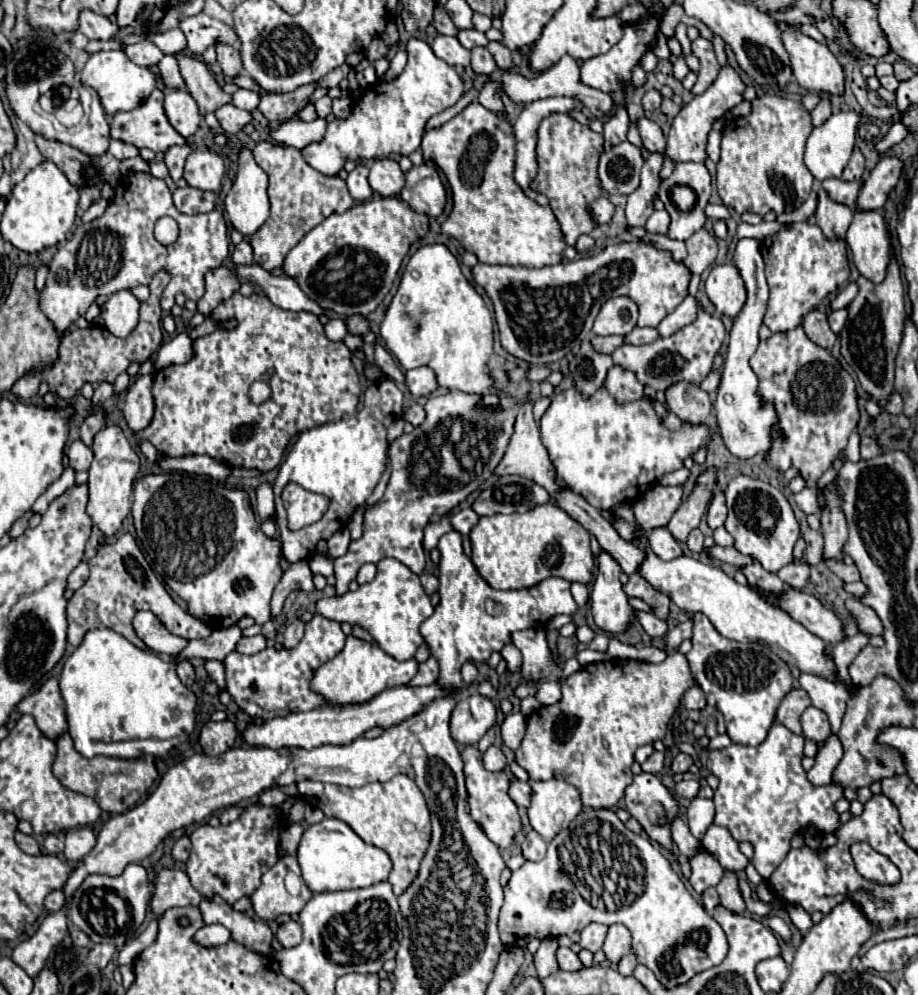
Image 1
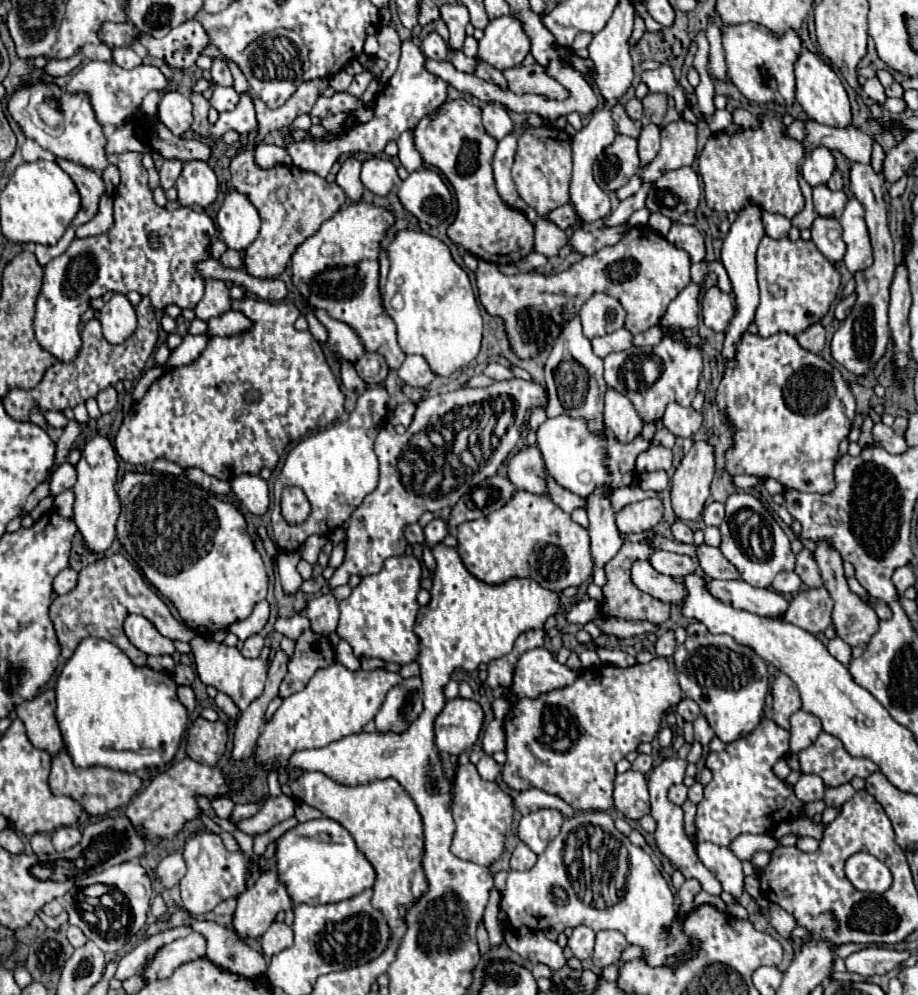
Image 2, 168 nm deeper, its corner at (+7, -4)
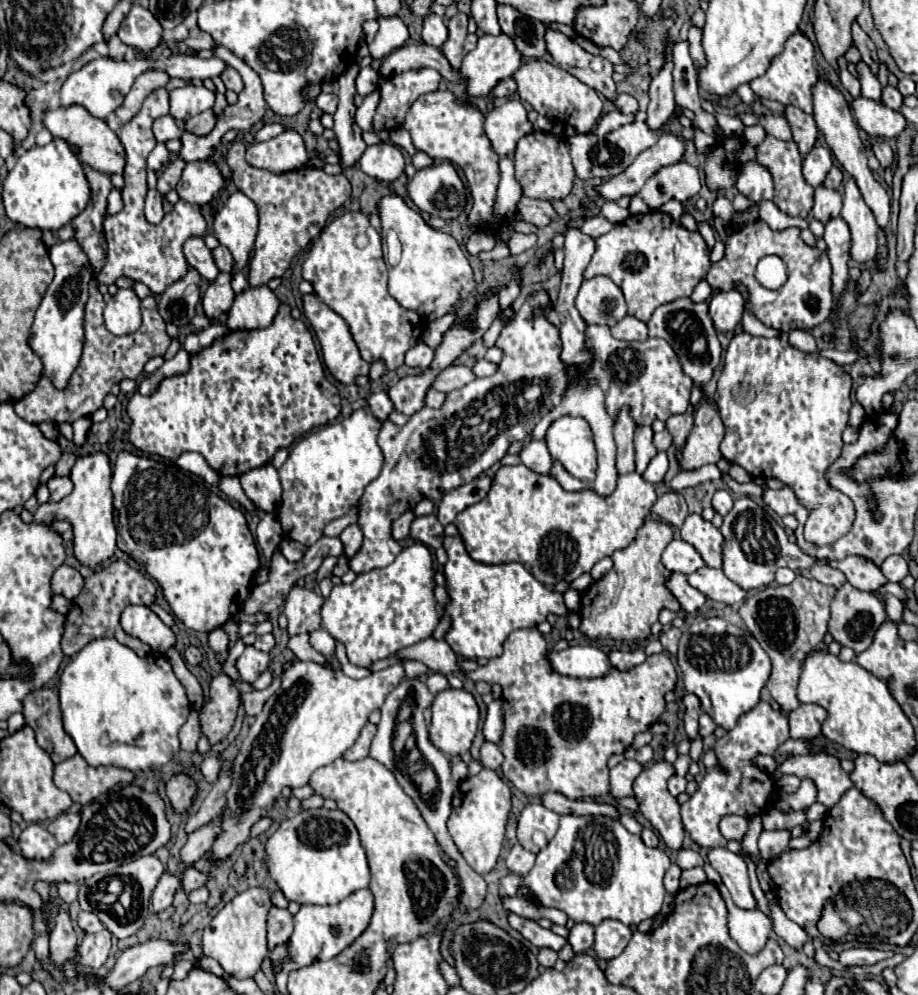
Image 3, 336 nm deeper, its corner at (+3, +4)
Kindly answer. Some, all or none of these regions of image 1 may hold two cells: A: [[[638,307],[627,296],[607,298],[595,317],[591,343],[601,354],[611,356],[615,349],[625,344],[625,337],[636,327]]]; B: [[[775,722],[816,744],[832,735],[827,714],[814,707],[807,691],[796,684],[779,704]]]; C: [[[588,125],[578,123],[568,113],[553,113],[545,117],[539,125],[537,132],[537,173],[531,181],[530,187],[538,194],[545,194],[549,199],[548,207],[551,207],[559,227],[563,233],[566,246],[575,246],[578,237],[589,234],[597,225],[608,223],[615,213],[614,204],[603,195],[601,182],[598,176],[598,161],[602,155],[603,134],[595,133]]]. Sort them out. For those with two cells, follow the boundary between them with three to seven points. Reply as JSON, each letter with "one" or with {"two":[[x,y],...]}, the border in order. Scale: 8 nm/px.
{"A":{"two":[[593,335],[620,334],[623,336]]},"B":{"two":[[811,703],[799,717],[802,734]]},"C":{"two":[[602,195],[589,205],[590,215],[597,224]]}}

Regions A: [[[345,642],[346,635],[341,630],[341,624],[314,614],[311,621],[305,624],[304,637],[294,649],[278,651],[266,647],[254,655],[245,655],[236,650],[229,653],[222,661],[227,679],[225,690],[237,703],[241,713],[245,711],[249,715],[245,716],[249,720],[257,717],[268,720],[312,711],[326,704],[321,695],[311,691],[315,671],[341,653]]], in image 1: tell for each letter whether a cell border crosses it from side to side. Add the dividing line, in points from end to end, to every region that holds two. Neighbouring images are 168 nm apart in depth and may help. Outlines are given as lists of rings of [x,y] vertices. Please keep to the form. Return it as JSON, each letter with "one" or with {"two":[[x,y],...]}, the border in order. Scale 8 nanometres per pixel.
{"A":"one"}

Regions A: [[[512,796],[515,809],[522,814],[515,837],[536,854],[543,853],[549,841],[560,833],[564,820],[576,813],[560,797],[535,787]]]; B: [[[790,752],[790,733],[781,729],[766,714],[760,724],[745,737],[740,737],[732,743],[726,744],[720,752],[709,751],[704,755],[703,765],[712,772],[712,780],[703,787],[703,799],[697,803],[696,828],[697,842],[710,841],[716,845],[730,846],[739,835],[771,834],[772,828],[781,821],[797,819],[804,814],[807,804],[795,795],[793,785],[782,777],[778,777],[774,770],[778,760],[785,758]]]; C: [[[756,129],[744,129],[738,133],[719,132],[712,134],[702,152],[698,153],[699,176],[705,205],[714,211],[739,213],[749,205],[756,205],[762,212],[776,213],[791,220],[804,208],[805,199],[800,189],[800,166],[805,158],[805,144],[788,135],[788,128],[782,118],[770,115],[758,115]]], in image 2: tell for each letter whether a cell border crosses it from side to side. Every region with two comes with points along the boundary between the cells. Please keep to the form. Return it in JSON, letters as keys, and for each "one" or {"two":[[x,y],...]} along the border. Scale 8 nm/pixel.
{"A":{"two":[[522,816],[538,808],[550,807],[557,808],[567,817]]},"B":"one","C":"one"}

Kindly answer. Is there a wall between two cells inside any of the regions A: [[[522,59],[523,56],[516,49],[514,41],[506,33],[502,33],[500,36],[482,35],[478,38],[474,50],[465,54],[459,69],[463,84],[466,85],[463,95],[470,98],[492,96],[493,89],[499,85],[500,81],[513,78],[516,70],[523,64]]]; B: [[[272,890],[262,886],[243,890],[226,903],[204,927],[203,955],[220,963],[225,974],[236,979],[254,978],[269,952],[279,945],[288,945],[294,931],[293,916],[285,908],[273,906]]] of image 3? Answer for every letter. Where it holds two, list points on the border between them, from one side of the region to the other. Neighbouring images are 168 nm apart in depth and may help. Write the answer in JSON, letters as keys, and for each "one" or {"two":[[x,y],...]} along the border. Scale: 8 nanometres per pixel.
{"A":"one","B":{"two":[[273,906],[267,911],[266,915],[266,944],[270,950]]}}

